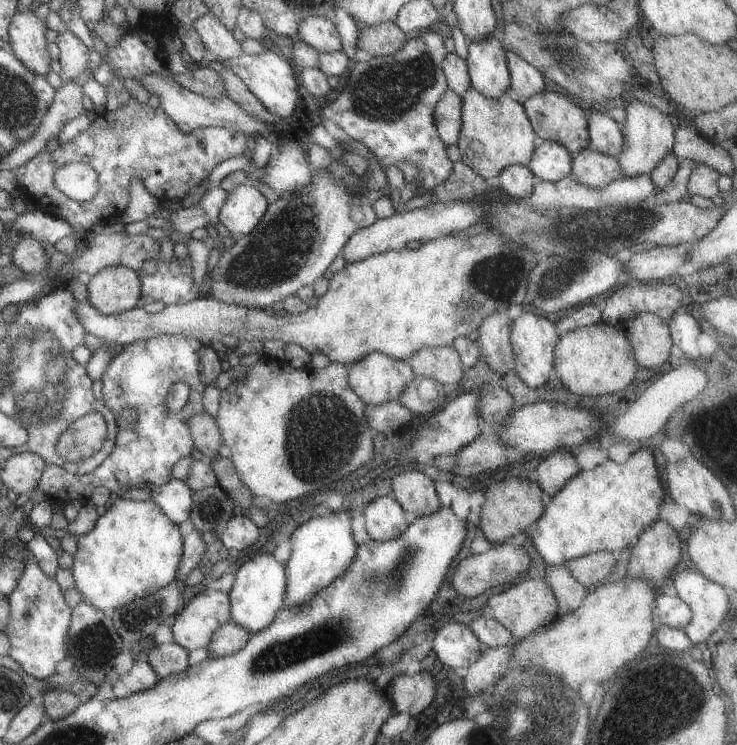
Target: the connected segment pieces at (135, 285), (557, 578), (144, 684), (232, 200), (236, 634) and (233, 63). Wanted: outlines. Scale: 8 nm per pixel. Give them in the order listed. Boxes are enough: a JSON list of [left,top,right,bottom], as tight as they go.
[[87,264,140,315],[543,564,588,615],[111,661,158,699],[218,180,269,236],[206,620,249,657],[213,49,299,118]]

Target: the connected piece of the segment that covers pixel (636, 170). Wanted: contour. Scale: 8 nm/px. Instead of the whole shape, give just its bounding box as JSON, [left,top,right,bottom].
[616,101,679,192]

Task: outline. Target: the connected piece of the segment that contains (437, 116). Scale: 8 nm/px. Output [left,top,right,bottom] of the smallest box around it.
[433,89,461,146]

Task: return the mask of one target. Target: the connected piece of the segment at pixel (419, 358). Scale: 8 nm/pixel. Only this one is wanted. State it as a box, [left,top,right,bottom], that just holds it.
[405,345,467,384]

